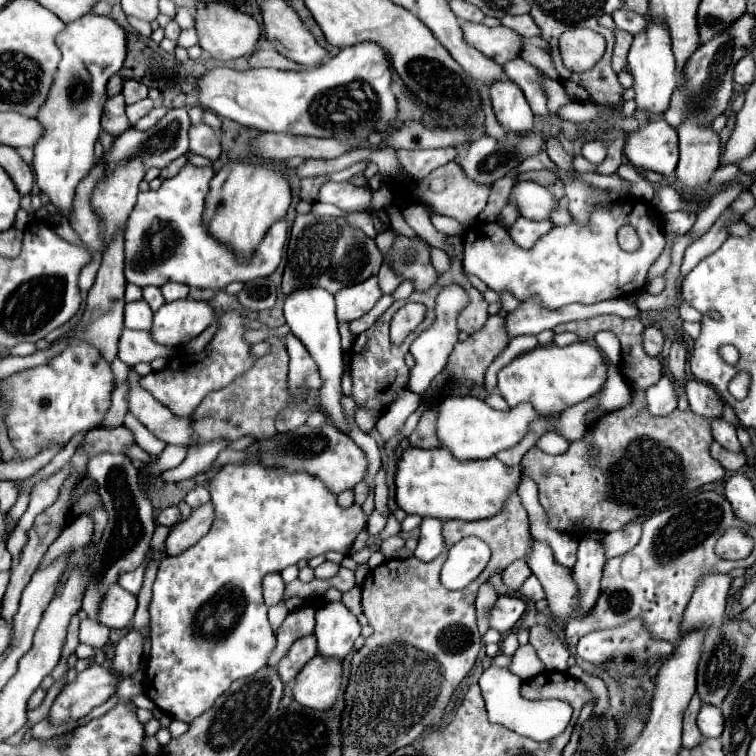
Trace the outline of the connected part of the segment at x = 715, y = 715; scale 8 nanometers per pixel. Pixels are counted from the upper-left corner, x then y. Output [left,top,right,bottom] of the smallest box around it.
[698,706,724,738]

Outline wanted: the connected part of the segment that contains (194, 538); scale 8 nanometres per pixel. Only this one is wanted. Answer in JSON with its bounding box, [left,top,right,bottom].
[166,504,214,556]

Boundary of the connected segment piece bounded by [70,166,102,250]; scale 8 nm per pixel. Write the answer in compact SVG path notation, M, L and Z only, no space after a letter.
M96 166L84 178L84 182L80 182L80 186L76 190L74 214L72 214L72 222L70 222L72 228L76 230L76 234L94 250L100 250L100 220L98 220L98 214L90 206L90 196L100 178L102 178L102 170L100 170L100 166Z

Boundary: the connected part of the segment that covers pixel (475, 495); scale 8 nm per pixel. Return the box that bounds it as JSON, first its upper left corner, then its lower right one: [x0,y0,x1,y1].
[396,448,520,520]

